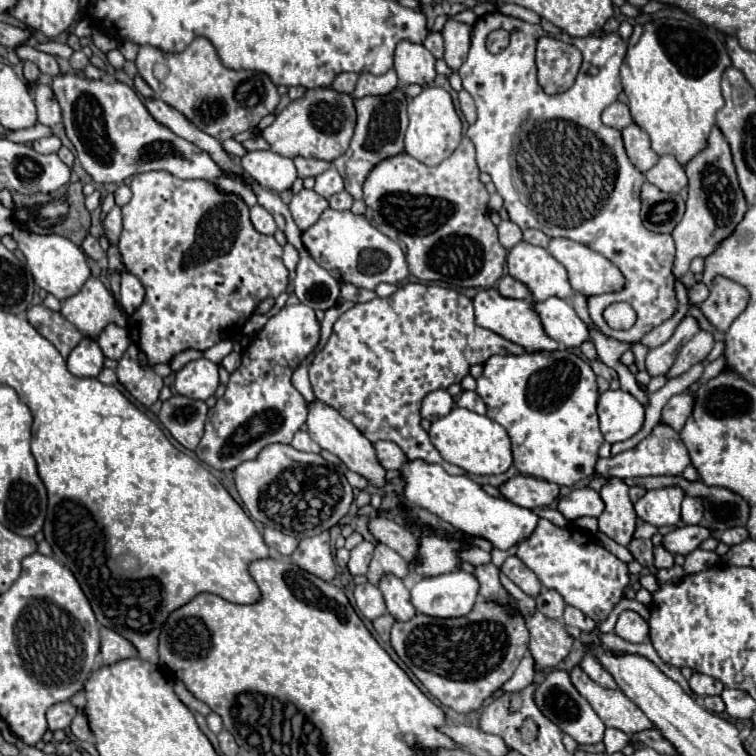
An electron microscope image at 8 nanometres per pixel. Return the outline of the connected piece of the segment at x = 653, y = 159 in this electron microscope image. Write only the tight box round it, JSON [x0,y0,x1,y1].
[622,124,658,172]

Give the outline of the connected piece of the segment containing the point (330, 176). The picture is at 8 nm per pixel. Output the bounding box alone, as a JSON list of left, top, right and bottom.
[314,166,344,198]

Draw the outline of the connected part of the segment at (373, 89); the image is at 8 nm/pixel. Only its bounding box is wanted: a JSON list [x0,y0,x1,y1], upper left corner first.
[354,70,398,98]

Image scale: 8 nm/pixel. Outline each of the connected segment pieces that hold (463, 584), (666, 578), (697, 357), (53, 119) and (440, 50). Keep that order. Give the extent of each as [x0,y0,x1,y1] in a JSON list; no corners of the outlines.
[[410,570,478,618],[656,566,686,584],[666,330,714,378],[34,84,60,126],[424,32,444,58]]

